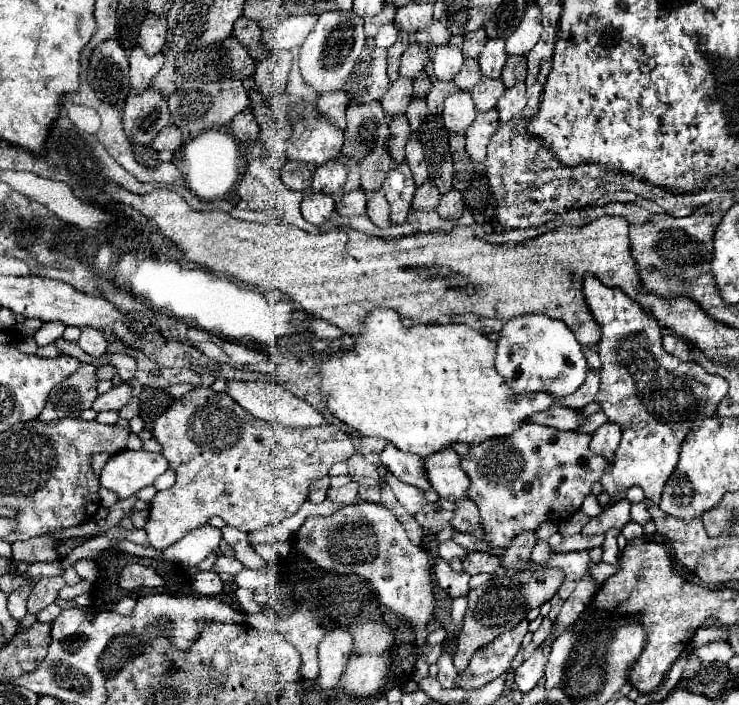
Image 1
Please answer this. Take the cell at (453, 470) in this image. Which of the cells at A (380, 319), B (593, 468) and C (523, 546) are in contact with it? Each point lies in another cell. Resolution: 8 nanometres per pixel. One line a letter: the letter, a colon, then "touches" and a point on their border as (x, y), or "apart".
A: touches (437, 452)
B: touches (468, 476)
C: apart

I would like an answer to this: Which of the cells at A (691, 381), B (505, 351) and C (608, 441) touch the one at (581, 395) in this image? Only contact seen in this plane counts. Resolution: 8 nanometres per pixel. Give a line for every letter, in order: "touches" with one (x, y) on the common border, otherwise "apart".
A: touches (598, 387)
B: touches (577, 388)
C: apart

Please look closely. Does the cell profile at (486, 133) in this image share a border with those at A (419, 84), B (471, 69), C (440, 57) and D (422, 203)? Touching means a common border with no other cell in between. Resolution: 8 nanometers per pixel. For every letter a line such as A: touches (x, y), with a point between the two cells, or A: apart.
A: apart
B: apart
C: apart
D: apart

